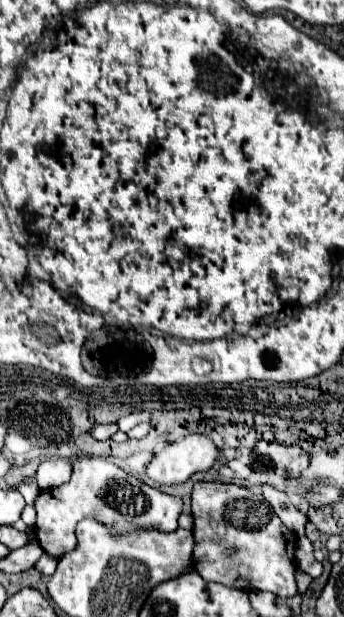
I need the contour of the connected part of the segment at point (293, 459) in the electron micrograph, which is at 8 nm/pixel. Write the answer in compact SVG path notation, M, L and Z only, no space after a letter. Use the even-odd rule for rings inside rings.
M261 441L253 451L253 461L257 465L257 471L287 475L287 477L301 477L301 473L309 467L311 457L299 445Z

